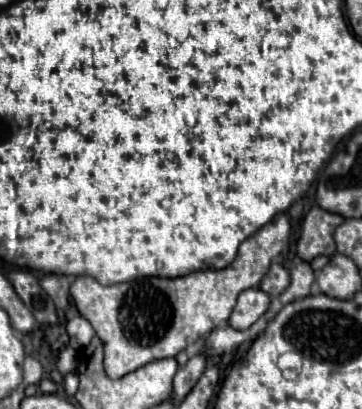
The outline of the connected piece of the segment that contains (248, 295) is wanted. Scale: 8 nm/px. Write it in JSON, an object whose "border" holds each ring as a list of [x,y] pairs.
{"border":[[[250,288],[244,290],[238,296],[236,308],[230,316],[230,324],[236,330],[246,330],[250,324],[254,324],[270,306],[270,294],[266,294],[262,288]]]}

